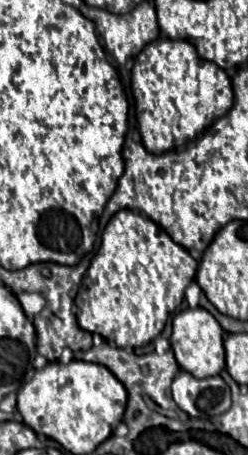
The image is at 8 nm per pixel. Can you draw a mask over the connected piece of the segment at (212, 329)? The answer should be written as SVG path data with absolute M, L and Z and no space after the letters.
M203 307L179 311L173 319L173 333L171 333L171 349L181 369L195 377L213 377L225 369L225 349L223 349L223 329L215 321L215 317L205 311Z

